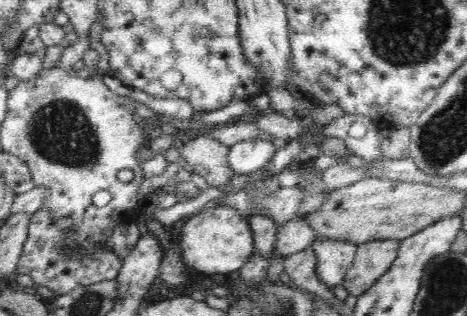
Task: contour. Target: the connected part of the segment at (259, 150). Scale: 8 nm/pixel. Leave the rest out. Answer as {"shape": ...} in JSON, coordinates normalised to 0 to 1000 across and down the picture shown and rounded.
{"shape":[[[531,437],[490,465],[486,503],[505,554],[535,551],[578,513],[591,478],[578,443]]]}

